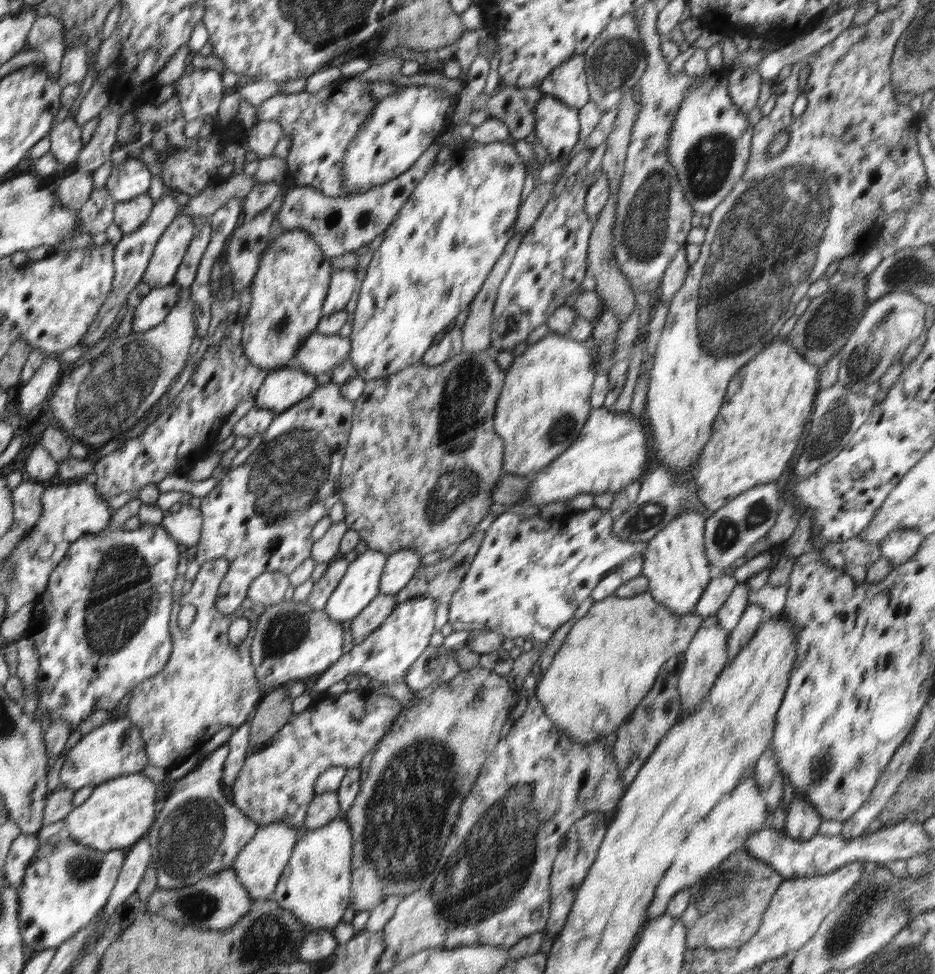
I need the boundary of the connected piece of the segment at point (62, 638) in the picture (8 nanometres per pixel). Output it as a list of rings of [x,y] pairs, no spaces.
[[[141,524],[136,530],[110,529],[101,530],[100,533],[90,533],[84,537],[80,537],[78,542],[74,541],[74,546],[69,546],[70,554],[67,554],[61,561],[62,566],[58,566],[58,570],[54,571],[54,578],[50,578],[50,590],[46,590],[46,594],[42,594],[42,598],[34,601],[35,618],[33,625],[29,631],[34,639],[38,656],[40,657],[40,665],[37,671],[36,684],[32,689],[36,691],[38,696],[38,704],[36,704],[36,713],[30,715],[30,719],[41,723],[44,717],[44,711],[48,711],[50,715],[50,723],[56,721],[66,721],[70,723],[72,732],[76,731],[80,724],[96,710],[112,711],[113,708],[128,694],[128,692],[136,689],[141,682],[152,678],[158,674],[163,666],[166,666],[173,650],[173,641],[169,632],[169,619],[173,606],[173,585],[177,578],[177,566],[181,561],[181,553],[183,548],[172,538],[167,530],[161,525]]]

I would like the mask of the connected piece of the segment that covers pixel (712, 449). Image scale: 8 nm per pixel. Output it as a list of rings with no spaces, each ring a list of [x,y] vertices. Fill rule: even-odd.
[[[776,338],[738,370],[725,392],[724,404],[711,426],[709,441],[702,447],[693,466],[697,497],[710,512],[727,505],[735,496],[756,485],[776,481],[784,472],[790,456],[798,448],[804,426],[811,421],[816,394],[819,391],[819,367],[810,364],[786,339]]]

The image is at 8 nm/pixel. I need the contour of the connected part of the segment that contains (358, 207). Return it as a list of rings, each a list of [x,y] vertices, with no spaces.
[[[434,144],[424,151],[419,160],[404,174],[365,193],[330,197],[311,187],[290,187],[283,194],[284,198],[276,211],[276,222],[280,222],[284,230],[308,231],[328,259],[356,252],[361,247],[372,244],[377,236],[383,235],[406,204],[406,199],[414,187],[426,176],[426,172],[437,164],[436,155],[441,148],[442,145]]]

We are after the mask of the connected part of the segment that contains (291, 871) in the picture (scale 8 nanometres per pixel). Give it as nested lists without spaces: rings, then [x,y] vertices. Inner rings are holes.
[[[336,818],[316,830],[305,830],[270,898],[303,921],[309,931],[333,929],[350,907],[352,843],[350,825],[344,818]]]

